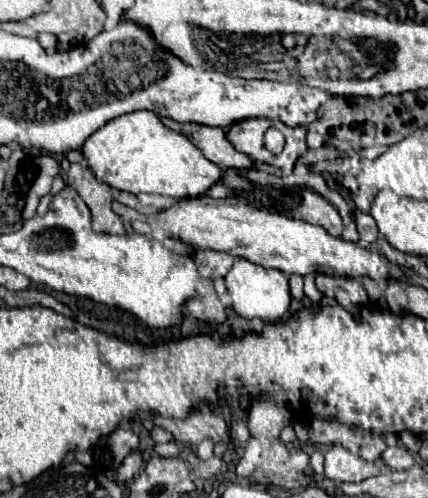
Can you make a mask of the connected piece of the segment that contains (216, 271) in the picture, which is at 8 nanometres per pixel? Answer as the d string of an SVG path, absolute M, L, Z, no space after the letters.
M198 250L194 254L194 260L196 260L196 266L198 266L198 272L204 276L204 278L220 278L224 276L232 264L234 264L234 256L226 254L226 252L206 252L206 250Z

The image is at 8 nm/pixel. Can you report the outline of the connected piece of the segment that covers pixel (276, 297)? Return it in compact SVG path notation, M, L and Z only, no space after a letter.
M248 264L248 274L238 286L230 292L232 308L244 318L278 322L290 308L288 276L280 270Z

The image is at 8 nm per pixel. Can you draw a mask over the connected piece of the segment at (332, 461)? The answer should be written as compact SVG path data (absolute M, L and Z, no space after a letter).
M332 444L324 452L324 474L334 482L360 482L364 480L364 460L346 448Z

